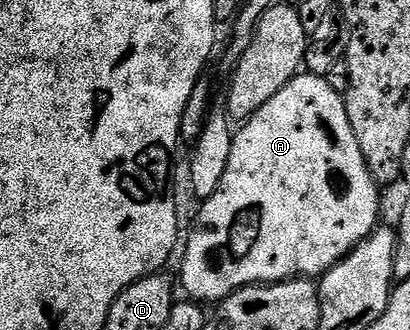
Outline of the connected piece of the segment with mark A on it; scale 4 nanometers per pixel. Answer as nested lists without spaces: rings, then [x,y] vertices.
[[[297,75],[241,127],[244,128],[232,137],[230,162],[226,164],[222,185],[199,204],[197,227],[189,235],[187,232],[183,244],[180,283],[192,301],[216,305],[241,287],[319,277],[350,254],[381,222],[381,188],[366,169],[358,137],[350,129],[344,96],[330,89],[325,76]]]

